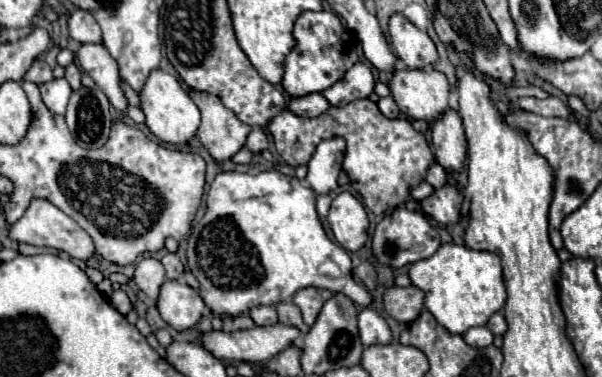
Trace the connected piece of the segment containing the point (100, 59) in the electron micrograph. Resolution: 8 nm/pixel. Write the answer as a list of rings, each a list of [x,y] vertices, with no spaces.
[[[82,44],[76,52],[76,60],[82,70],[100,86],[114,108],[126,112],[126,96],[120,90],[120,72],[116,60],[106,52],[104,44]]]

